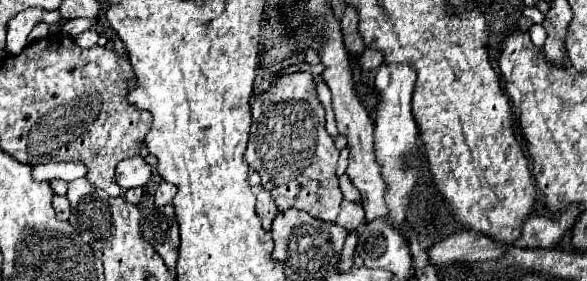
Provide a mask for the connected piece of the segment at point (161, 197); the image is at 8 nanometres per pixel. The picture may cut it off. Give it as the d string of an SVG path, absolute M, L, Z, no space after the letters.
M162 180L158 184L158 190L156 190L156 206L166 206L166 204L170 204L176 193L177 187L174 184Z

